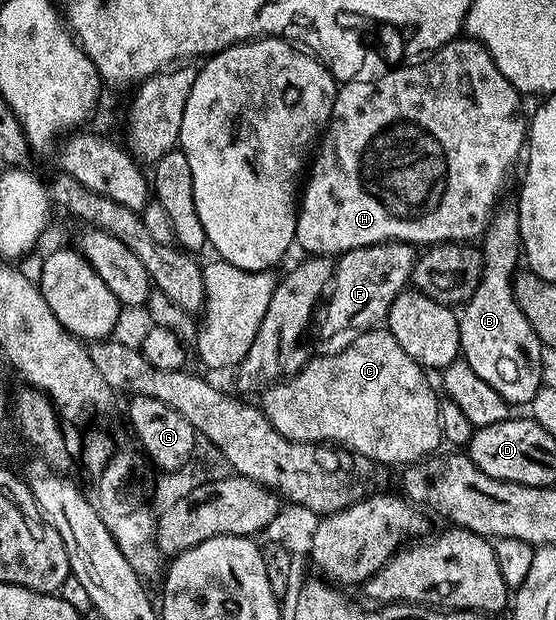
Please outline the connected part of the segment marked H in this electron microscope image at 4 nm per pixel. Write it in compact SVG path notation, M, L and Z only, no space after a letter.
M455 39L446 45L441 45L417 63L406 63L401 67L391 68L386 71L390 73L376 78L375 81L366 81L367 79L347 81L335 92L330 124L326 126L320 138L308 180L305 182L306 190L303 193L301 190L300 204L297 206L294 219L294 240L297 248L303 249L303 254L334 259L353 249L385 241L402 241L406 245L415 247L441 245L443 241L474 243L486 232L488 223L500 204L498 196L501 195L514 164L517 161L519 164L523 156L524 146L528 141L528 125L524 117L522 121L522 113L518 110L518 100L520 100L518 90L512 87L512 83L508 83L508 79L504 79L504 75L500 75L500 67L496 67L489 51L482 46L481 41L462 40Z

